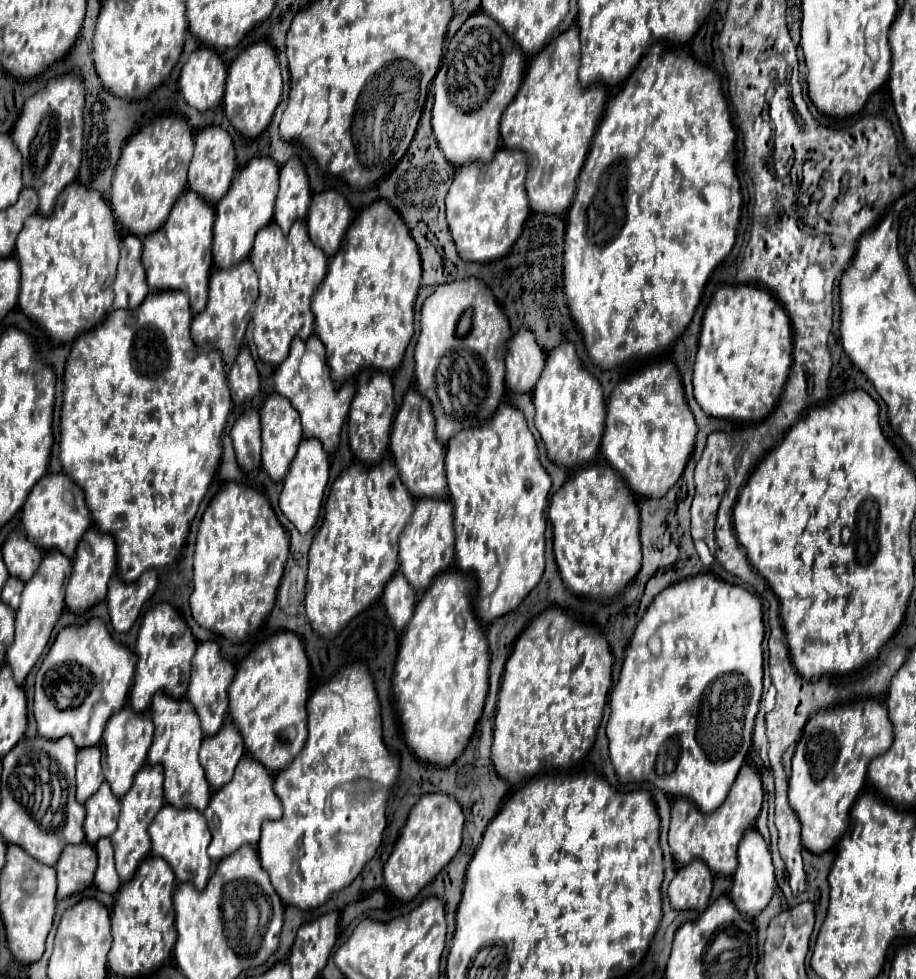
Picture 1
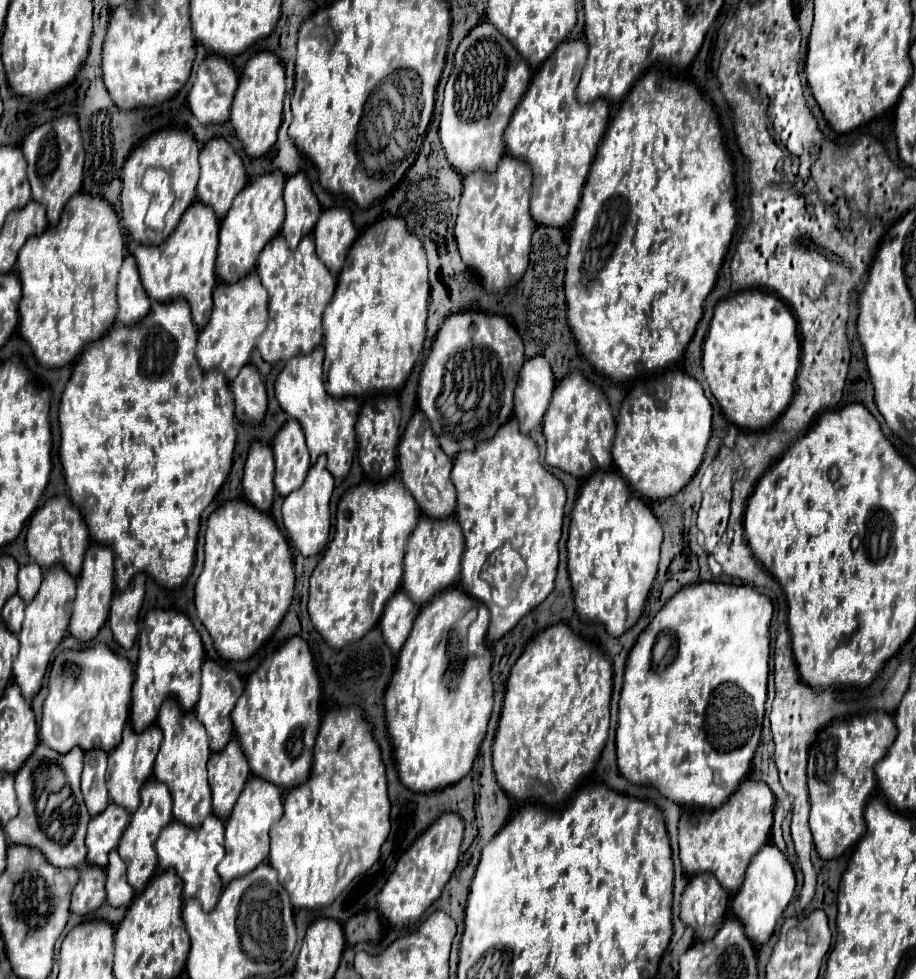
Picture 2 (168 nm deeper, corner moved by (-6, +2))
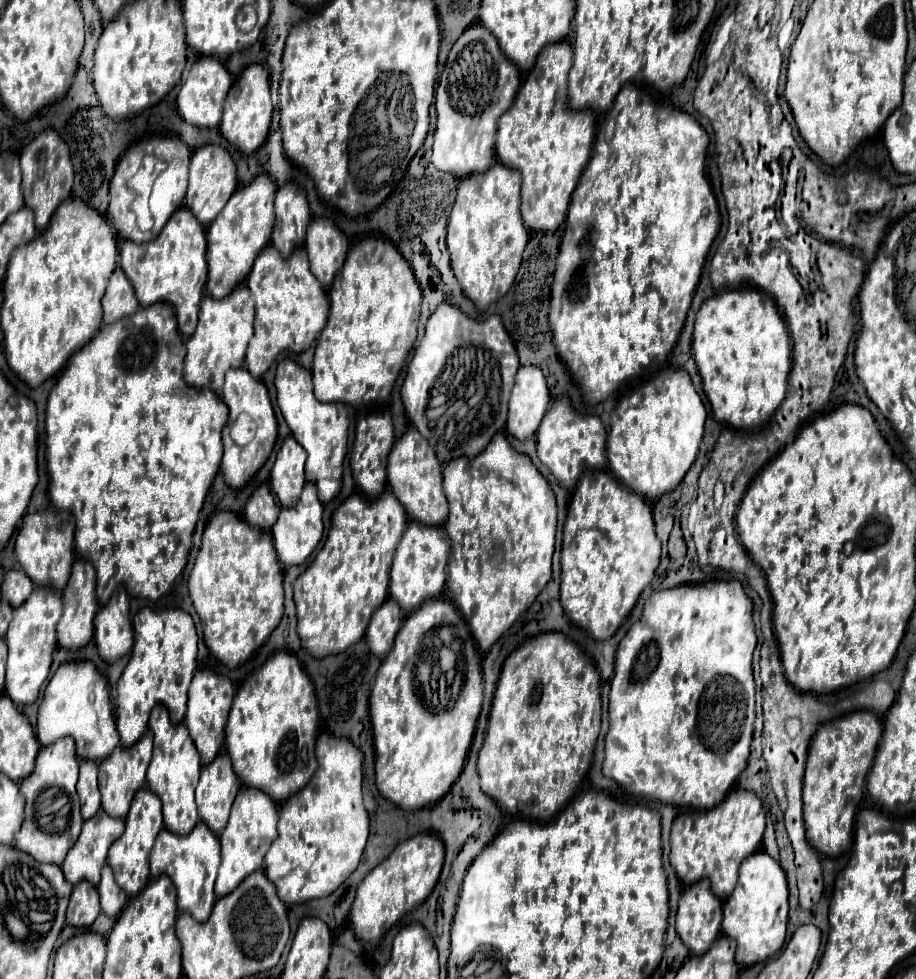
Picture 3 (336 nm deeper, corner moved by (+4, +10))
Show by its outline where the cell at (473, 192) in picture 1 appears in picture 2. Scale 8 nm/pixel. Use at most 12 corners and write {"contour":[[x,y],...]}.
{"contour":[[531,168],[463,178],[455,238],[489,292],[527,268]]}

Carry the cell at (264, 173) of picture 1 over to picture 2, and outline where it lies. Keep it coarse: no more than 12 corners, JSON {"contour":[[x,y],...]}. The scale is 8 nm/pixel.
{"contour":[[281,170],[235,196],[221,222],[217,276],[235,282],[255,270],[279,234]]}

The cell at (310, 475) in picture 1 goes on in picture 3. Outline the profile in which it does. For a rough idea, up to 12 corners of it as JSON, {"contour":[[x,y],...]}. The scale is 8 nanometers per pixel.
{"contour":[[317,488],[283,508],[271,530],[281,564],[299,566],[323,538]]}

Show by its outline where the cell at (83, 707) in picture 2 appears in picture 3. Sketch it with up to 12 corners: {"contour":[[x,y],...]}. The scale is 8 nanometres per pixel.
{"contour":[[91,662],[61,664],[39,742],[75,740],[101,762],[119,744],[111,686]]}

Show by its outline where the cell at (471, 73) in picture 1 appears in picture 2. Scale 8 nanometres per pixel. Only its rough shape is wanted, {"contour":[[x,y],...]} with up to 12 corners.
{"contour":[[491,24],[459,44],[439,138],[495,172],[531,70]]}

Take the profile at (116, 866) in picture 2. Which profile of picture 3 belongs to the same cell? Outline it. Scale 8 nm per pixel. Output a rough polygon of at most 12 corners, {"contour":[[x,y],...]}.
{"contour":[[109,866],[101,872],[97,892],[101,912],[117,918],[127,904]]}

